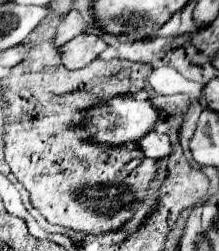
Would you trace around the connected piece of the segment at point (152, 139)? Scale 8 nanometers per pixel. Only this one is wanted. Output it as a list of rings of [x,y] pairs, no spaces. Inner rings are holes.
[[[157,131],[147,133],[141,141],[137,141],[137,145],[143,151],[143,155],[151,157],[151,159],[163,159],[173,151],[169,137],[165,133],[157,133]]]

